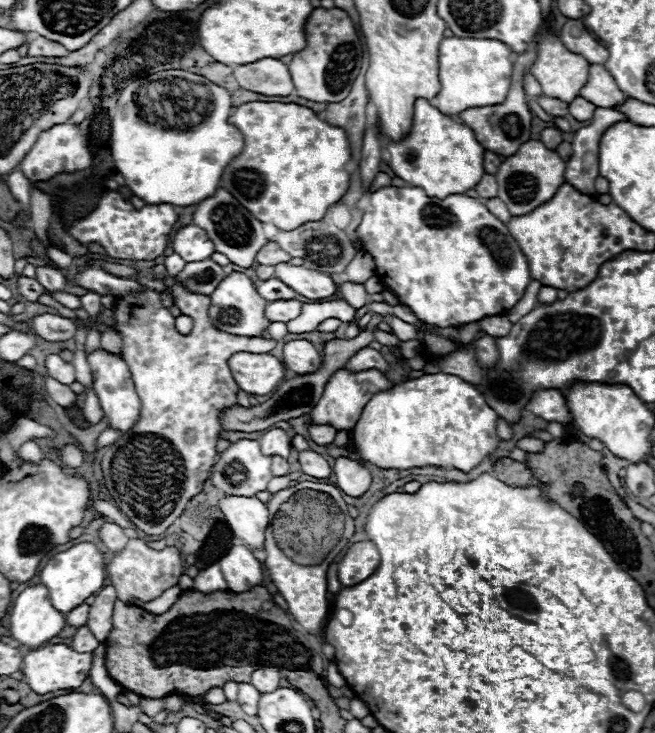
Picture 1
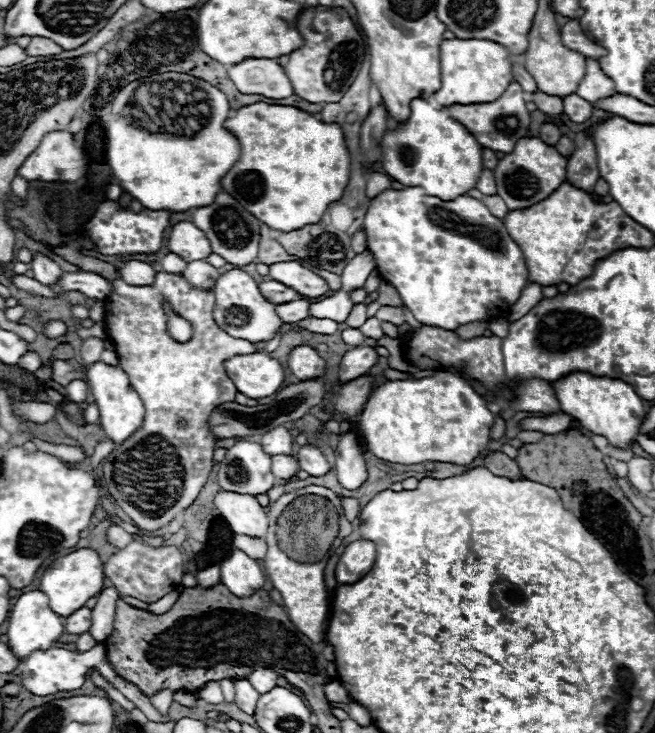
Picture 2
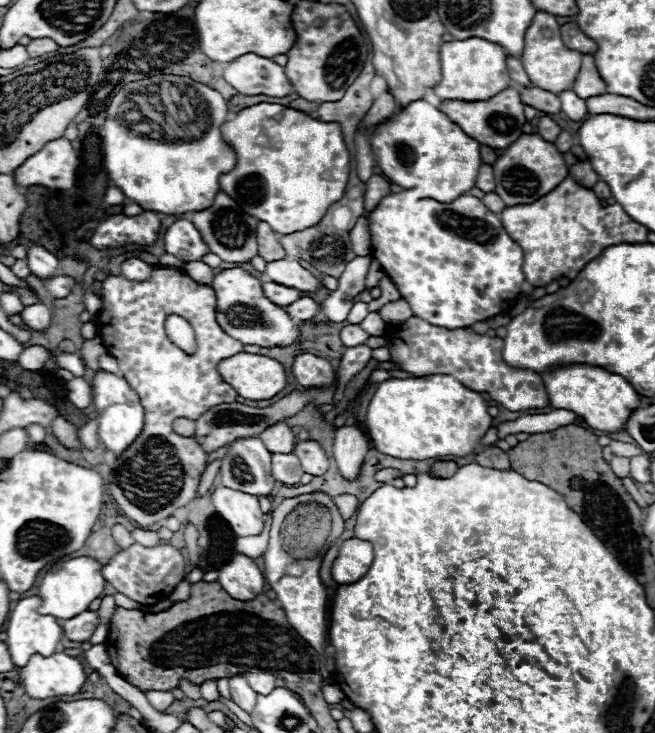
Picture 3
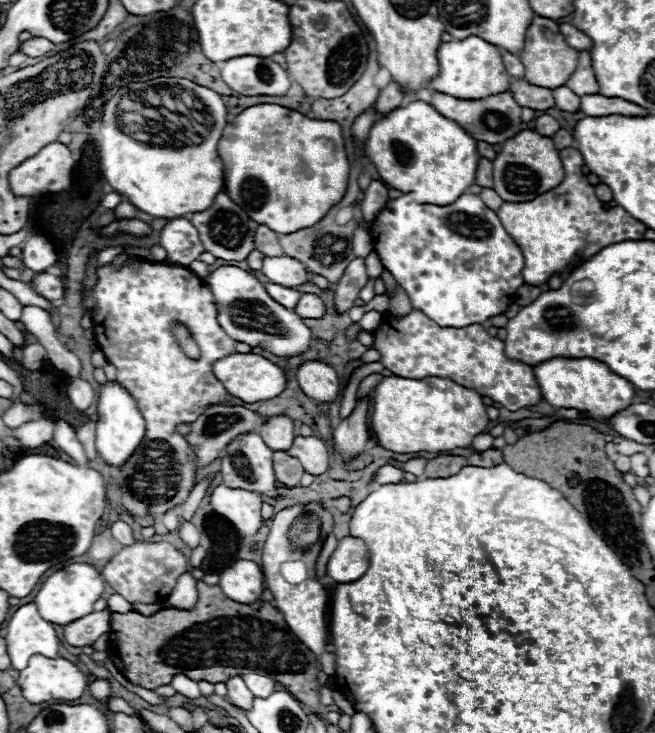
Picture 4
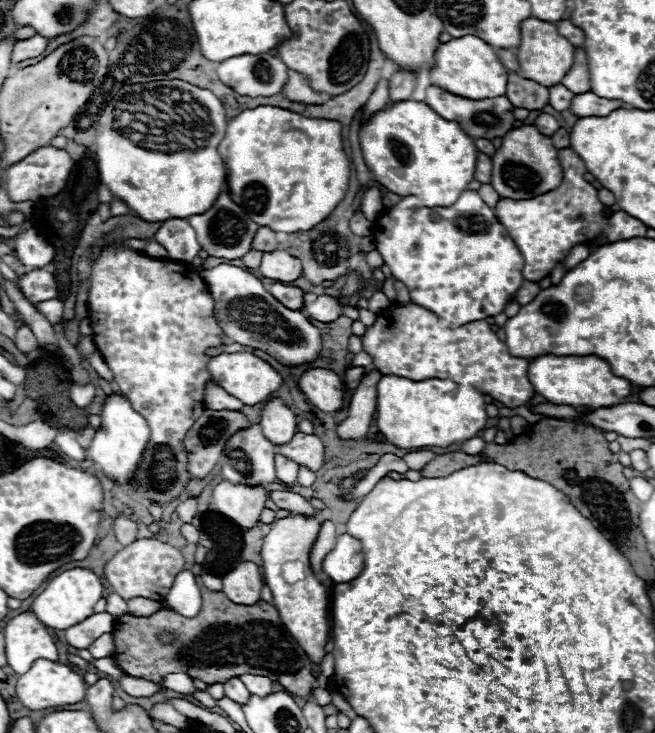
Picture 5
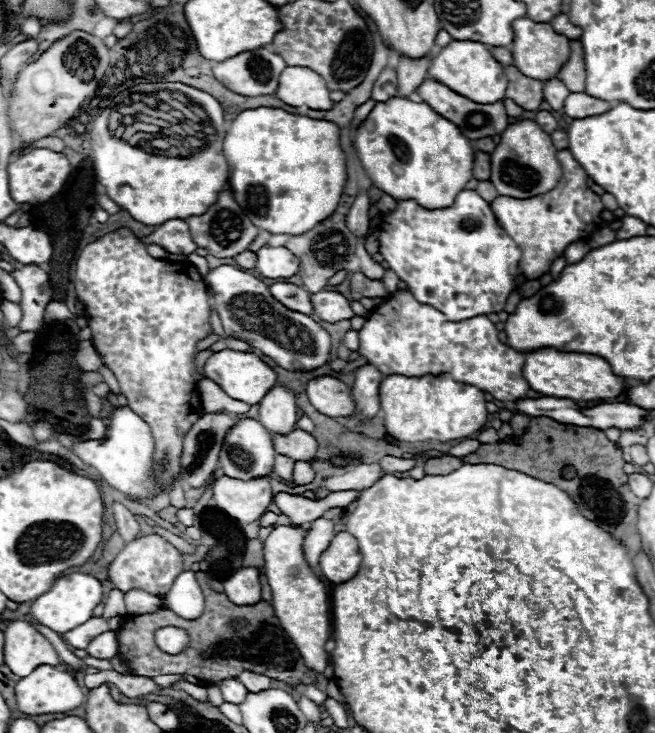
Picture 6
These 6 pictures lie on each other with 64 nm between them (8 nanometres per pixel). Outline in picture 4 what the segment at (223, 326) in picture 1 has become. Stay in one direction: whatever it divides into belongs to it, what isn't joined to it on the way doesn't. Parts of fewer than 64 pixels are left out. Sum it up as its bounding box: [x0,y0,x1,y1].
[204,266,312,358]

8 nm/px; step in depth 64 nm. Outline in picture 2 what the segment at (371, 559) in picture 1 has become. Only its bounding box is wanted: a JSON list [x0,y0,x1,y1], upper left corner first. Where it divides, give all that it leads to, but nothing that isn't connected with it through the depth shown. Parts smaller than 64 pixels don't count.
[336,540,376,584]

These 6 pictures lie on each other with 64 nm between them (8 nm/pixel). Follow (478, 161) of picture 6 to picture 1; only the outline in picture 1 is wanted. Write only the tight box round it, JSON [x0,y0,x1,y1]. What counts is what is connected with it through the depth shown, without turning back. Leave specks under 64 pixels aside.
[474,174,496,198]

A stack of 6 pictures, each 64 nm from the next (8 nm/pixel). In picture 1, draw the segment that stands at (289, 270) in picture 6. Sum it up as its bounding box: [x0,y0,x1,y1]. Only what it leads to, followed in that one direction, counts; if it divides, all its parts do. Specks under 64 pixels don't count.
[274,262,336,300]

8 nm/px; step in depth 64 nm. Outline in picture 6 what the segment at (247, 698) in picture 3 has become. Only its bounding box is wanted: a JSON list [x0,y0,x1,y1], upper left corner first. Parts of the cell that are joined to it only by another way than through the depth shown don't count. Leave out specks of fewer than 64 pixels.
[216,678,248,704]

